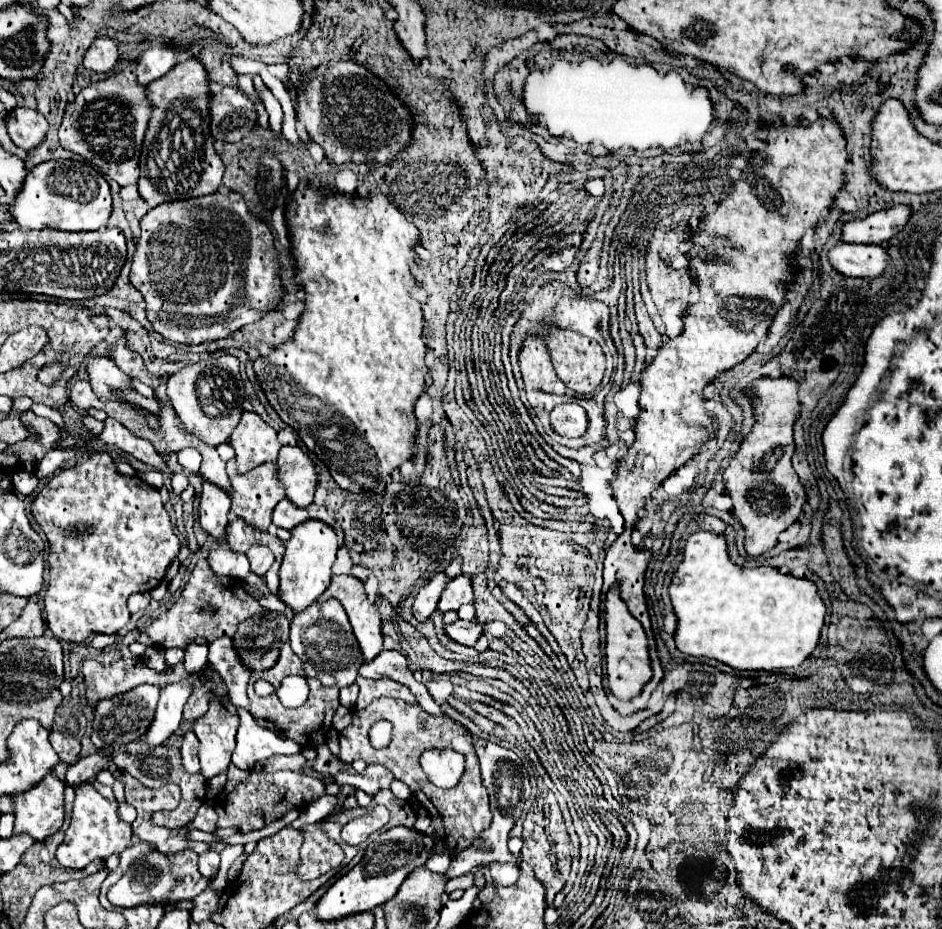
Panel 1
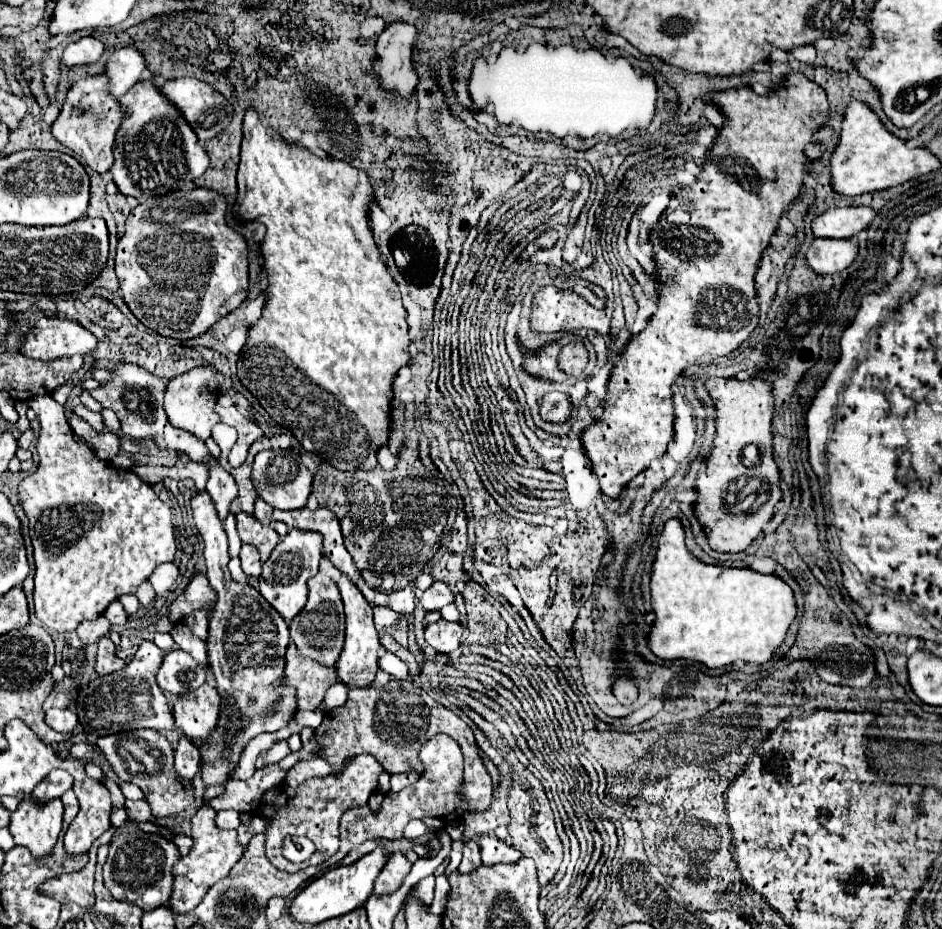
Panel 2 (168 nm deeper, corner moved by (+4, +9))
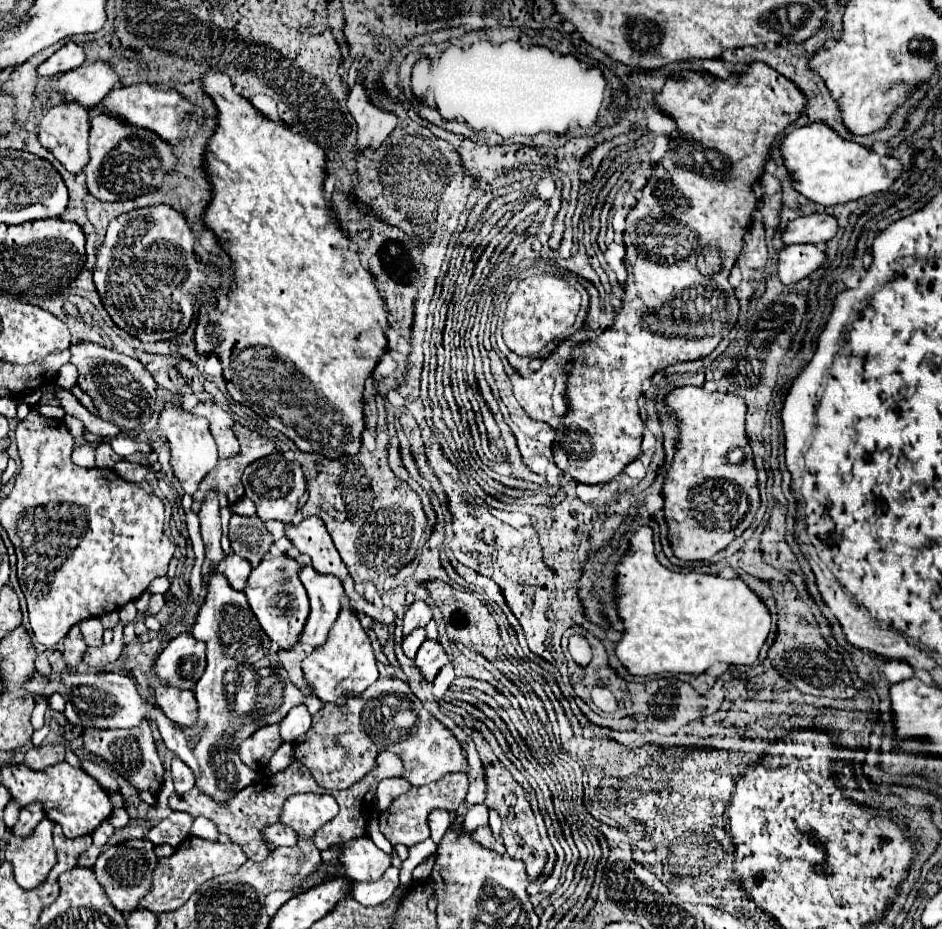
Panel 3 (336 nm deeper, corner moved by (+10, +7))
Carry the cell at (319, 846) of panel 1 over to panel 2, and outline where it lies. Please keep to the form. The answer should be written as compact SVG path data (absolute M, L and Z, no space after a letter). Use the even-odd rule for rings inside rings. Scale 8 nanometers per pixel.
M361 754L339 776L309 778L303 784L299 784L297 788L281 786L277 800L273 804L265 804L265 800L261 800L261 806L257 810L251 810L251 814L263 816L269 820L269 826L265 828L265 854L267 854L269 862L279 870L297 872L307 866L321 864L329 856L333 856L339 848L339 818L341 818L341 814L349 808L361 808L367 804L369 796L377 790L381 770L383 770L383 766L373 756ZM287 836L309 838L317 848L315 854L301 864L290 863L282 854L282 845Z

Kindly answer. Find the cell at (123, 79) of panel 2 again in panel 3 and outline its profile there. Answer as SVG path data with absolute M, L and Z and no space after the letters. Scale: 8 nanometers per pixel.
M93 62L65 72L59 80L47 82L49 92L63 94L63 100L75 100L83 106L97 106L119 84L119 74L109 62Z

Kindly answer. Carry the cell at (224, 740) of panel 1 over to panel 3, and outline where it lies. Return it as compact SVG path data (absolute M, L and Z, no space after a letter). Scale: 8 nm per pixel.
M157 686L155 690L157 706L165 712L165 716L181 726L193 726L197 722L197 700L193 690L181 690L175 686Z

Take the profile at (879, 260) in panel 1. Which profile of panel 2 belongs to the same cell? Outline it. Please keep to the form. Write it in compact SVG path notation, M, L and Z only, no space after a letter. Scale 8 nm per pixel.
M815 238L807 252L805 260L817 274L835 274L853 264L857 256L857 244L851 240L833 240L833 238Z

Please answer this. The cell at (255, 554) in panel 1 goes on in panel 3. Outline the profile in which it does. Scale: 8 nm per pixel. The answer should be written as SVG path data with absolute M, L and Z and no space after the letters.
M229 554L227 562L225 562L225 568L223 568L223 574L227 576L229 584L235 590L243 590L245 584L247 584L247 578L251 574L251 564L237 554Z

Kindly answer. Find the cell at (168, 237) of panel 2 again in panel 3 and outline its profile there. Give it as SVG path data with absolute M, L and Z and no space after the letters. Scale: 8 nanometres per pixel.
M167 204L137 208L111 220L105 240L97 250L93 280L101 296L101 302L109 316L113 318L113 322L143 342L171 340L183 334L189 328L191 318L195 314L193 306L197 294L221 288L221 272L213 264L203 264L201 260L197 260L193 246L195 234L185 214Z

